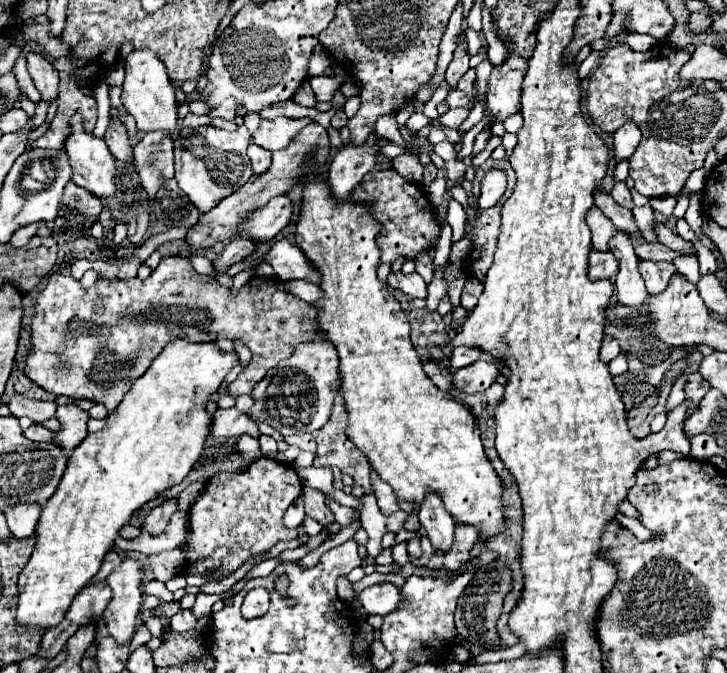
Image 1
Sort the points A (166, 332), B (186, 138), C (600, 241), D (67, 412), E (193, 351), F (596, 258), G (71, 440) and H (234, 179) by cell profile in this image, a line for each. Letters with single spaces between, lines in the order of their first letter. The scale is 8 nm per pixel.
A
B H
C
D G
E
F

